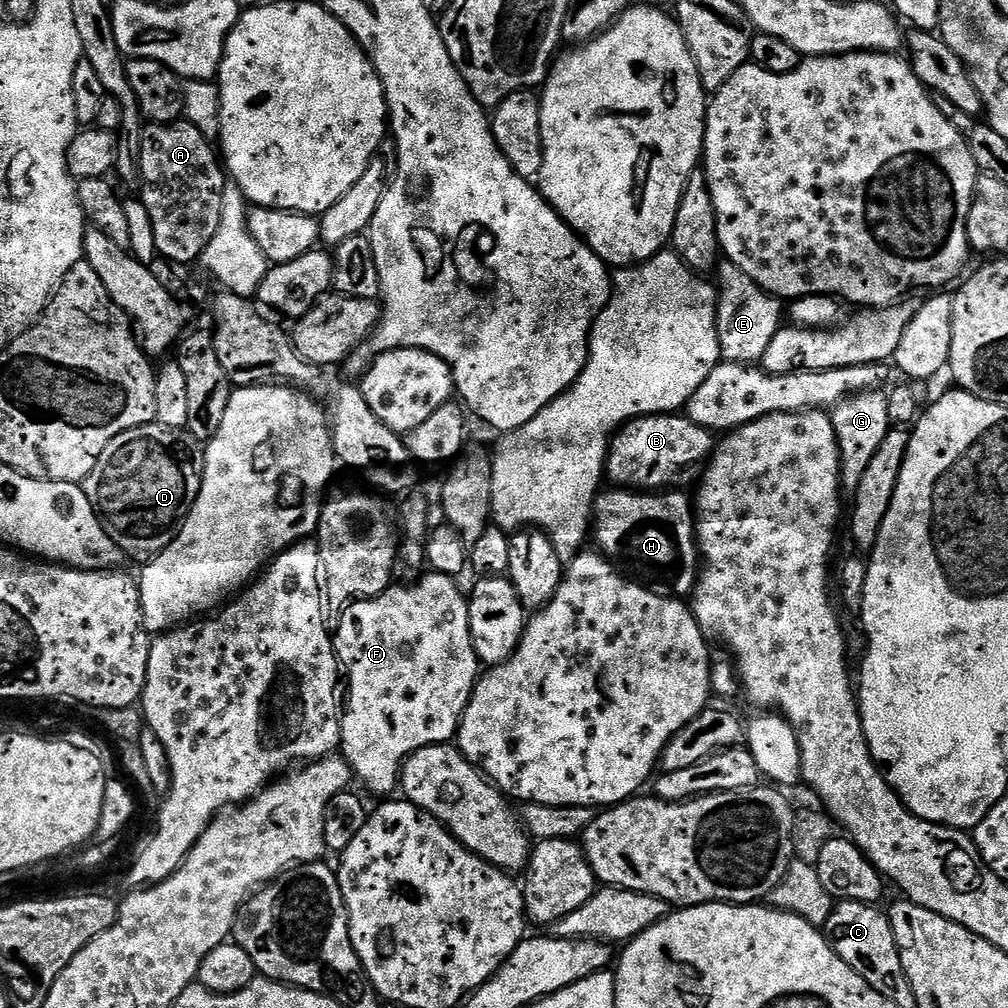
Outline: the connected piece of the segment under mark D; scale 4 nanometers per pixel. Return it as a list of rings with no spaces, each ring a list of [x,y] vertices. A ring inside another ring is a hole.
[[[155,422],[118,434],[96,459],[94,470],[82,482],[94,514],[106,534],[124,553],[128,544],[174,542],[200,493],[204,477],[204,448],[187,431],[164,428]]]

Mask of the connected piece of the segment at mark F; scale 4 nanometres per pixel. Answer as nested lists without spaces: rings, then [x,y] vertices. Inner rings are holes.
[[[429,571],[428,576],[424,576],[421,580],[416,580],[413,584],[400,584],[397,583],[395,586],[390,586],[382,594],[372,597],[371,600],[354,600],[343,612],[339,613],[338,620],[340,620],[340,625],[334,628],[334,647],[336,649],[336,658],[340,661],[343,671],[346,673],[346,684],[348,680],[348,705],[345,703],[342,708],[342,715],[340,717],[340,748],[342,749],[343,759],[348,761],[349,768],[352,769],[353,777],[357,781],[361,780],[370,791],[376,796],[387,797],[389,794],[387,792],[397,791],[398,785],[400,783],[400,769],[403,768],[405,760],[412,755],[413,752],[422,750],[423,748],[429,748],[431,744],[447,744],[453,739],[460,731],[460,719],[464,717],[464,711],[468,705],[468,699],[472,696],[472,689],[476,687],[476,681],[482,672],[482,665],[480,659],[476,656],[476,651],[474,650],[474,642],[472,641],[472,635],[470,634],[470,614],[468,613],[468,596],[465,593],[460,593],[460,588],[455,579],[451,576],[443,576],[437,572]]]

